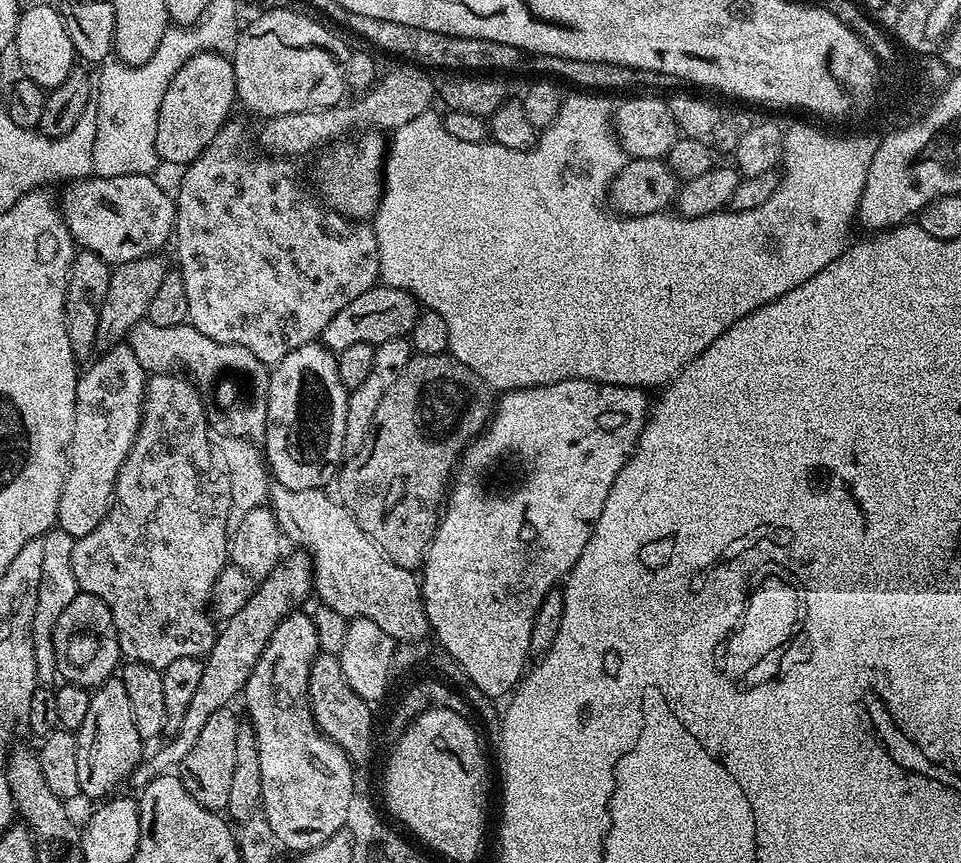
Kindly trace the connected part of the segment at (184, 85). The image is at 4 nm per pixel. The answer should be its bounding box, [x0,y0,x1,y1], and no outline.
[156,54,237,166]

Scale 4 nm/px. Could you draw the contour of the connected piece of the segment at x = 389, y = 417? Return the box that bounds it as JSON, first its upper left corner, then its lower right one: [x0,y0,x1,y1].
[338,354,494,570]

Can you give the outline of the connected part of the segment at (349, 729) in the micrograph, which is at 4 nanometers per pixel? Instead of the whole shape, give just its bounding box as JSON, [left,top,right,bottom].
[308,652,372,762]

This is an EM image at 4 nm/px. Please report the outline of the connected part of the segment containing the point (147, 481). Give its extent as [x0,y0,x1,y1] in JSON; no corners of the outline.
[73,374,232,670]

